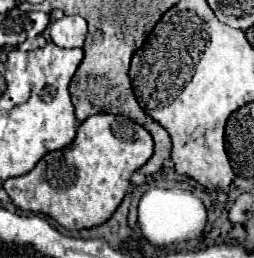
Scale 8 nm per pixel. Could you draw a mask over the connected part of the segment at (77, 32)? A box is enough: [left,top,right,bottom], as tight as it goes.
[49,16,87,48]

